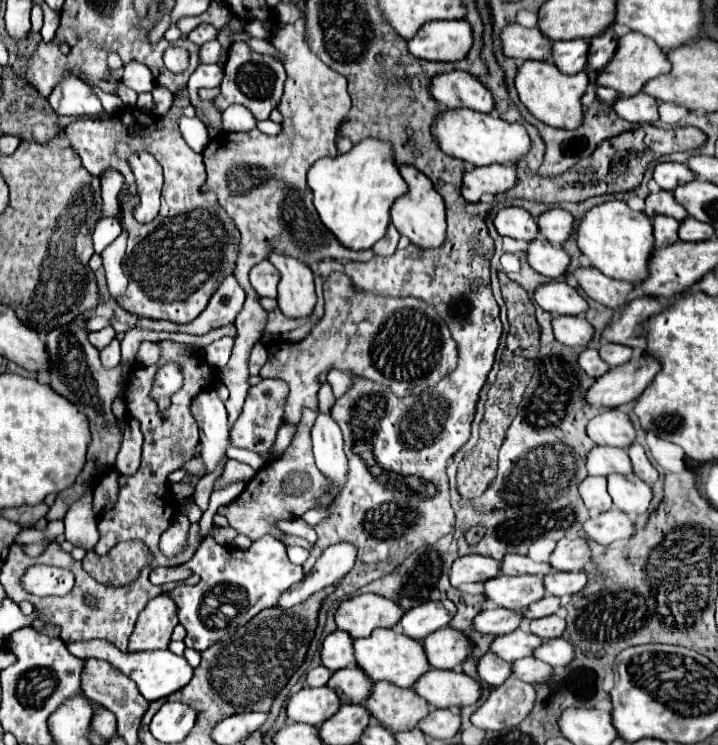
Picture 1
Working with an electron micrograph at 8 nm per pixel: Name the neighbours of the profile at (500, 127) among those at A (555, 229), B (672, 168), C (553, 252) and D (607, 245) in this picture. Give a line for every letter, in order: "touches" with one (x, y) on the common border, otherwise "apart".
A: apart
B: apart
C: apart
D: apart

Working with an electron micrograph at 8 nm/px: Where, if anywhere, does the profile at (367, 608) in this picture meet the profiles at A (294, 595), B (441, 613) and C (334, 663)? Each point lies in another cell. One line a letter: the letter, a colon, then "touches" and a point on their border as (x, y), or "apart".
A: apart
B: touches (400, 619)
C: touches (346, 631)

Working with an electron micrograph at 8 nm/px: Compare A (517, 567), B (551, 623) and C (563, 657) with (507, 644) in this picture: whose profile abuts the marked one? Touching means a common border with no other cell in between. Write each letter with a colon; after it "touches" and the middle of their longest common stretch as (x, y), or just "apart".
A: apart
B: touches (533, 633)
C: touches (537, 648)

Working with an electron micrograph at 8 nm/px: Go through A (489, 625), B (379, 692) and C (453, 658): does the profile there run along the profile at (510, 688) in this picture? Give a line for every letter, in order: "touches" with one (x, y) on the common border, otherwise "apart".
A: apart
B: apart
C: apart

